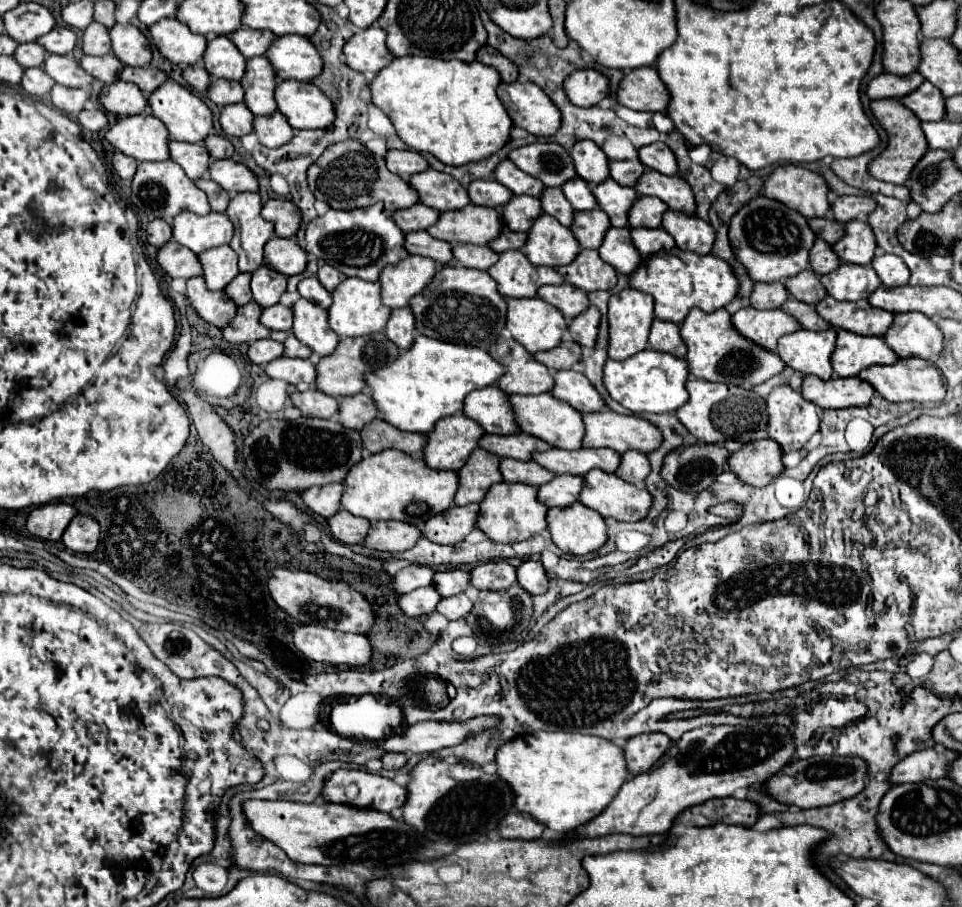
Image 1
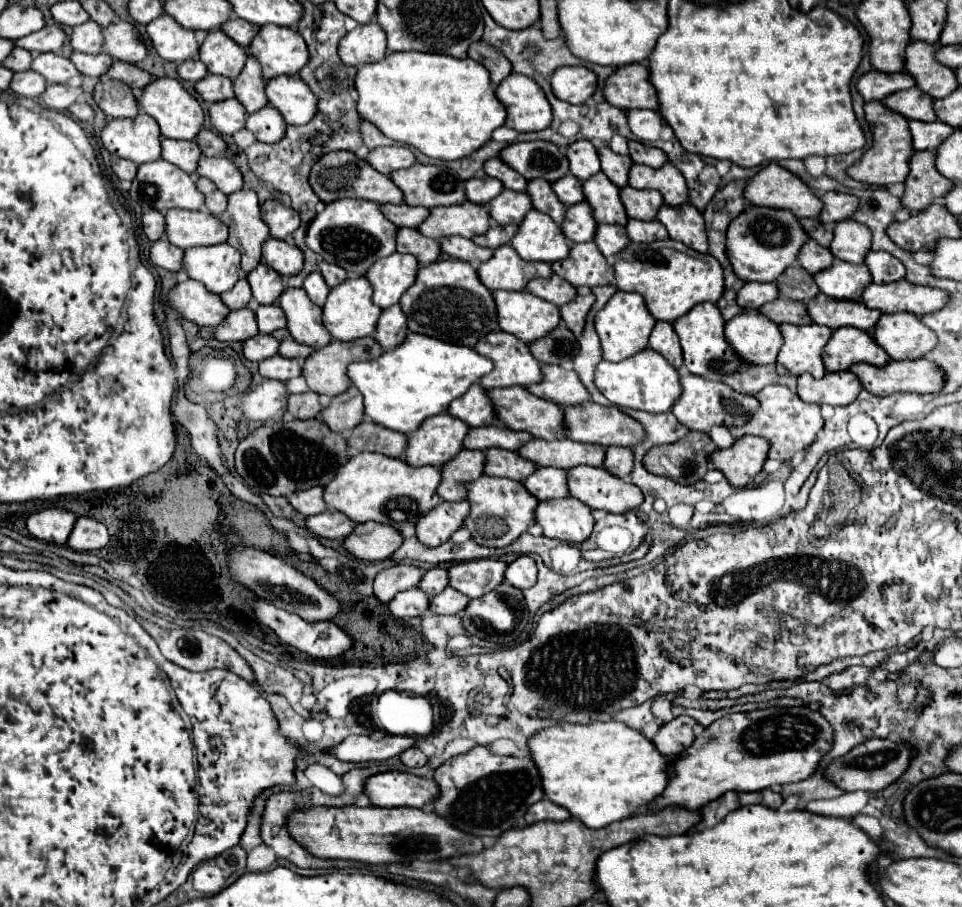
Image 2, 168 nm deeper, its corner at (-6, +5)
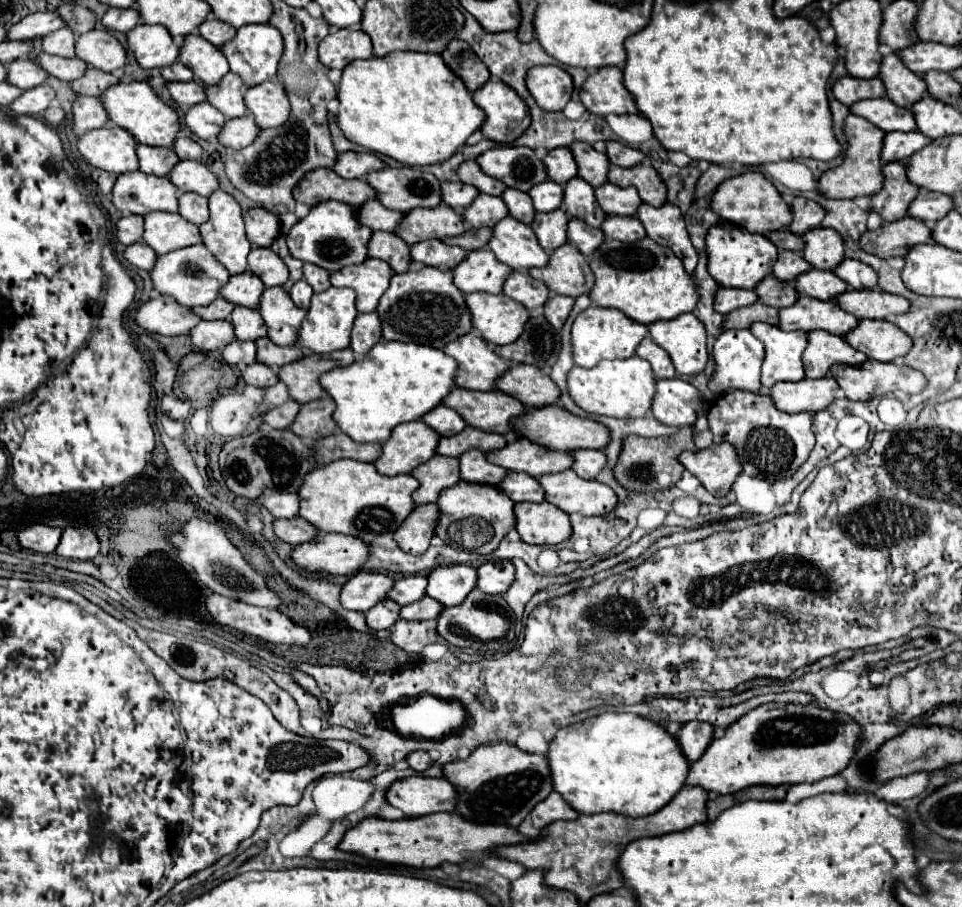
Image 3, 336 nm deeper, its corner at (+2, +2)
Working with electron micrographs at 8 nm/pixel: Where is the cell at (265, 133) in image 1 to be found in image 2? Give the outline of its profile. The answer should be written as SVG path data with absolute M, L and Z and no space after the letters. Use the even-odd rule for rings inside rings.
M263 106L259 112L247 118L245 128L253 132L259 142L277 142L285 134L287 124L281 120L281 116L277 116L277 112L273 112L273 108Z

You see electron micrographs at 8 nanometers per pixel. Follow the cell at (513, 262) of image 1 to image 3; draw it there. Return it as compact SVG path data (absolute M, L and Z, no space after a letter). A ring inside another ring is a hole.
M489 249L469 251L467 257L453 269L455 285L465 293L487 291L487 293L503 293L501 287L505 277L513 273L513 269L505 267Z

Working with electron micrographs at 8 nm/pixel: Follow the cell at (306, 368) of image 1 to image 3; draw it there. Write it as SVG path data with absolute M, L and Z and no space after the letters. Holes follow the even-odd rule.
M251 363L243 369L241 377L245 379L247 385L253 385L253 387L261 387L261 389L267 389L271 385L275 385L279 381L277 373L271 369L271 367L265 367L263 363Z

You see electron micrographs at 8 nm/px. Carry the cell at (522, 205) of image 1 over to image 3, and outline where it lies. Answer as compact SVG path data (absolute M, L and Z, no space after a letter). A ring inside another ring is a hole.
M479 195L471 207L463 211L463 219L467 225L479 229L479 227L493 227L501 219L509 215L509 209L505 207L505 201L501 197L491 197L491 195Z

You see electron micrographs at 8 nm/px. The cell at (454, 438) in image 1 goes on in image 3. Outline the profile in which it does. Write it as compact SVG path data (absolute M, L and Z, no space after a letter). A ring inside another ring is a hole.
M425 421L401 423L393 429L391 439L383 443L383 453L375 467L383 475L411 473L437 453L439 439L441 435L425 427Z

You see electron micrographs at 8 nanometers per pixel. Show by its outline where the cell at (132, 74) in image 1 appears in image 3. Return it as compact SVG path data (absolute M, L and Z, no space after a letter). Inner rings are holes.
M89 67L81 79L75 79L71 83L71 87L79 95L101 95L105 93L105 89L117 83L121 83L121 79L117 79L113 73L105 73L105 71L97 71L97 67Z

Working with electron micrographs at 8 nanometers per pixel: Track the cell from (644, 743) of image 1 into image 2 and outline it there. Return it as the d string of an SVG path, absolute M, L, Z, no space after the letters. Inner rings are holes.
M679 716L675 720L671 720L669 724L663 724L661 730L657 732L657 736L653 738L653 744L657 746L657 750L667 756L669 760L675 760L681 756L681 752L685 748L689 748L695 740L693 728L697 726L697 722L689 716Z

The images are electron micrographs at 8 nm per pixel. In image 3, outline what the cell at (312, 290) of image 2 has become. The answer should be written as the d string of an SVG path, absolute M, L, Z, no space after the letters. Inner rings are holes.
M303 279L297 281L291 291L289 291L291 299L295 301L297 307L303 307L303 309L309 309L309 303L311 303L311 297L313 297L313 289L309 287L309 283L305 283Z

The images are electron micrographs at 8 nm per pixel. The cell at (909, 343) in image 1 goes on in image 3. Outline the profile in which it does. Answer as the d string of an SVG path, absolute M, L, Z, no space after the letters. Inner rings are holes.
M863 319L855 331L849 331L849 335L845 335L845 339L853 349L863 351L869 359L875 361L895 361L899 357L905 357L905 353L909 353L909 347L913 347L913 339L909 339L905 331L889 321Z

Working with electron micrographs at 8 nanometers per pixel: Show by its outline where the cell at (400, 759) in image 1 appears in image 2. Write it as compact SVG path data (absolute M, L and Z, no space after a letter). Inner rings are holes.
M413 746L413 748L409 748L409 750L405 750L403 754L401 754L401 762L407 766L407 768L415 768L415 766L425 766L427 764L427 756L417 748L417 746Z

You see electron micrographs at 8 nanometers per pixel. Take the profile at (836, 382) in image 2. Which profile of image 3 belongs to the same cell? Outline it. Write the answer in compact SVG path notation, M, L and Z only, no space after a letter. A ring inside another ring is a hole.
M833 377L821 379L801 379L797 383L775 383L771 389L771 397L781 411L799 413L809 411L817 413L829 407L839 395L837 381Z

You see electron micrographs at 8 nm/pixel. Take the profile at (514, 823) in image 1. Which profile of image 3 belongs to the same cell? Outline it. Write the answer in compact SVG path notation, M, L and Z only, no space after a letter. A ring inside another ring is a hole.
M551 793L545 801L541 801L537 807L533 807L531 819L533 819L533 827L543 829L549 823L559 821L559 819L567 819L567 821L569 819L577 819L577 811L573 811L569 805L565 805L563 799L561 799L561 795Z

